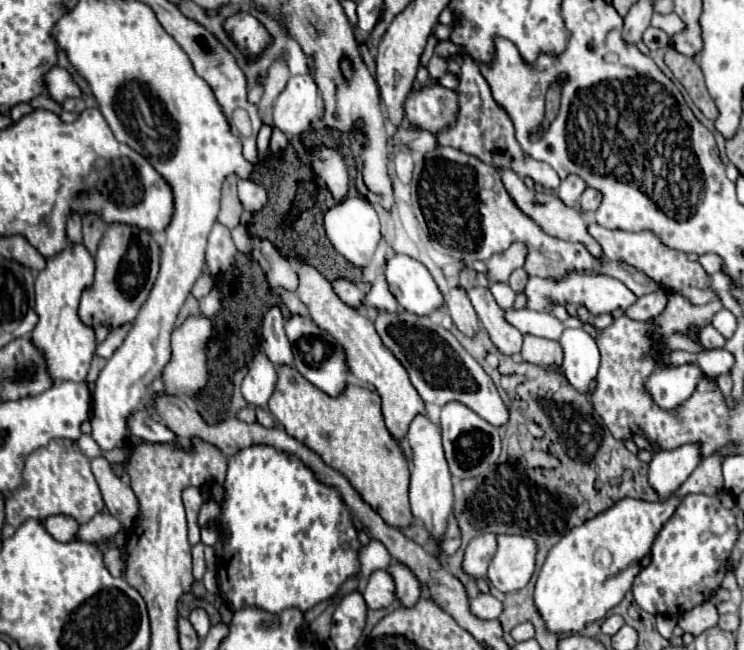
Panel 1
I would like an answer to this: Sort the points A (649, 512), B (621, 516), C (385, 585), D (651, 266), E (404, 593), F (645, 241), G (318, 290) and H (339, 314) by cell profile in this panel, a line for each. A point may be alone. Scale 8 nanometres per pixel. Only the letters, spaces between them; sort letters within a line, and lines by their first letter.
A B
C
D F
E
G H

